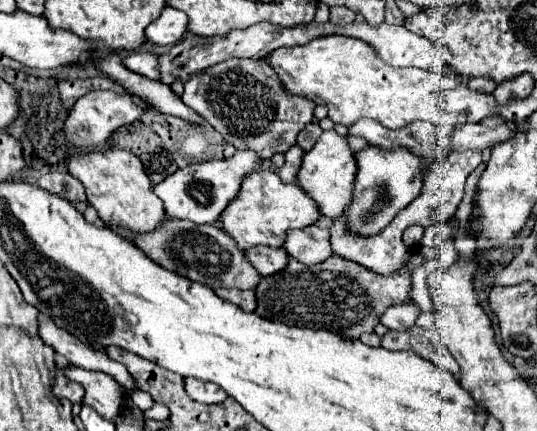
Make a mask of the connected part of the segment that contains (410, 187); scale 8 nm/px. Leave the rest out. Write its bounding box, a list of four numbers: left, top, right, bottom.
[345,144,427,236]

